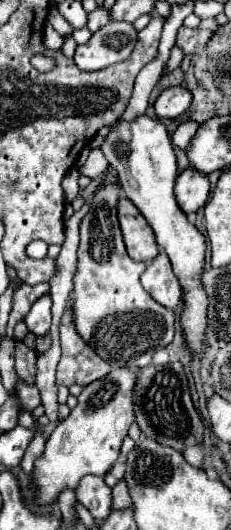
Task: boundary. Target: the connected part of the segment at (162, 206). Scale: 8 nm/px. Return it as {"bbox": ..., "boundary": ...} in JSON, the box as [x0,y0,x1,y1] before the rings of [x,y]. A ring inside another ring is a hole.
{"bbox":[101,114,207,360],"boundary":[[[143,114],[135,122],[115,122],[101,150],[109,160],[109,166],[117,170],[125,196],[145,216],[145,220],[149,222],[149,226],[157,236],[159,248],[167,252],[173,264],[175,276],[183,286],[185,308],[181,316],[181,326],[185,330],[185,342],[193,358],[199,360],[205,356],[207,350],[207,342],[205,342],[207,294],[203,294],[203,286],[199,280],[199,272],[203,270],[205,264],[205,238],[193,224],[189,224],[189,220],[185,218],[185,214],[175,202],[173,186],[177,178],[177,162],[175,162],[175,152],[171,146],[169,132],[159,120],[153,120]]]}

